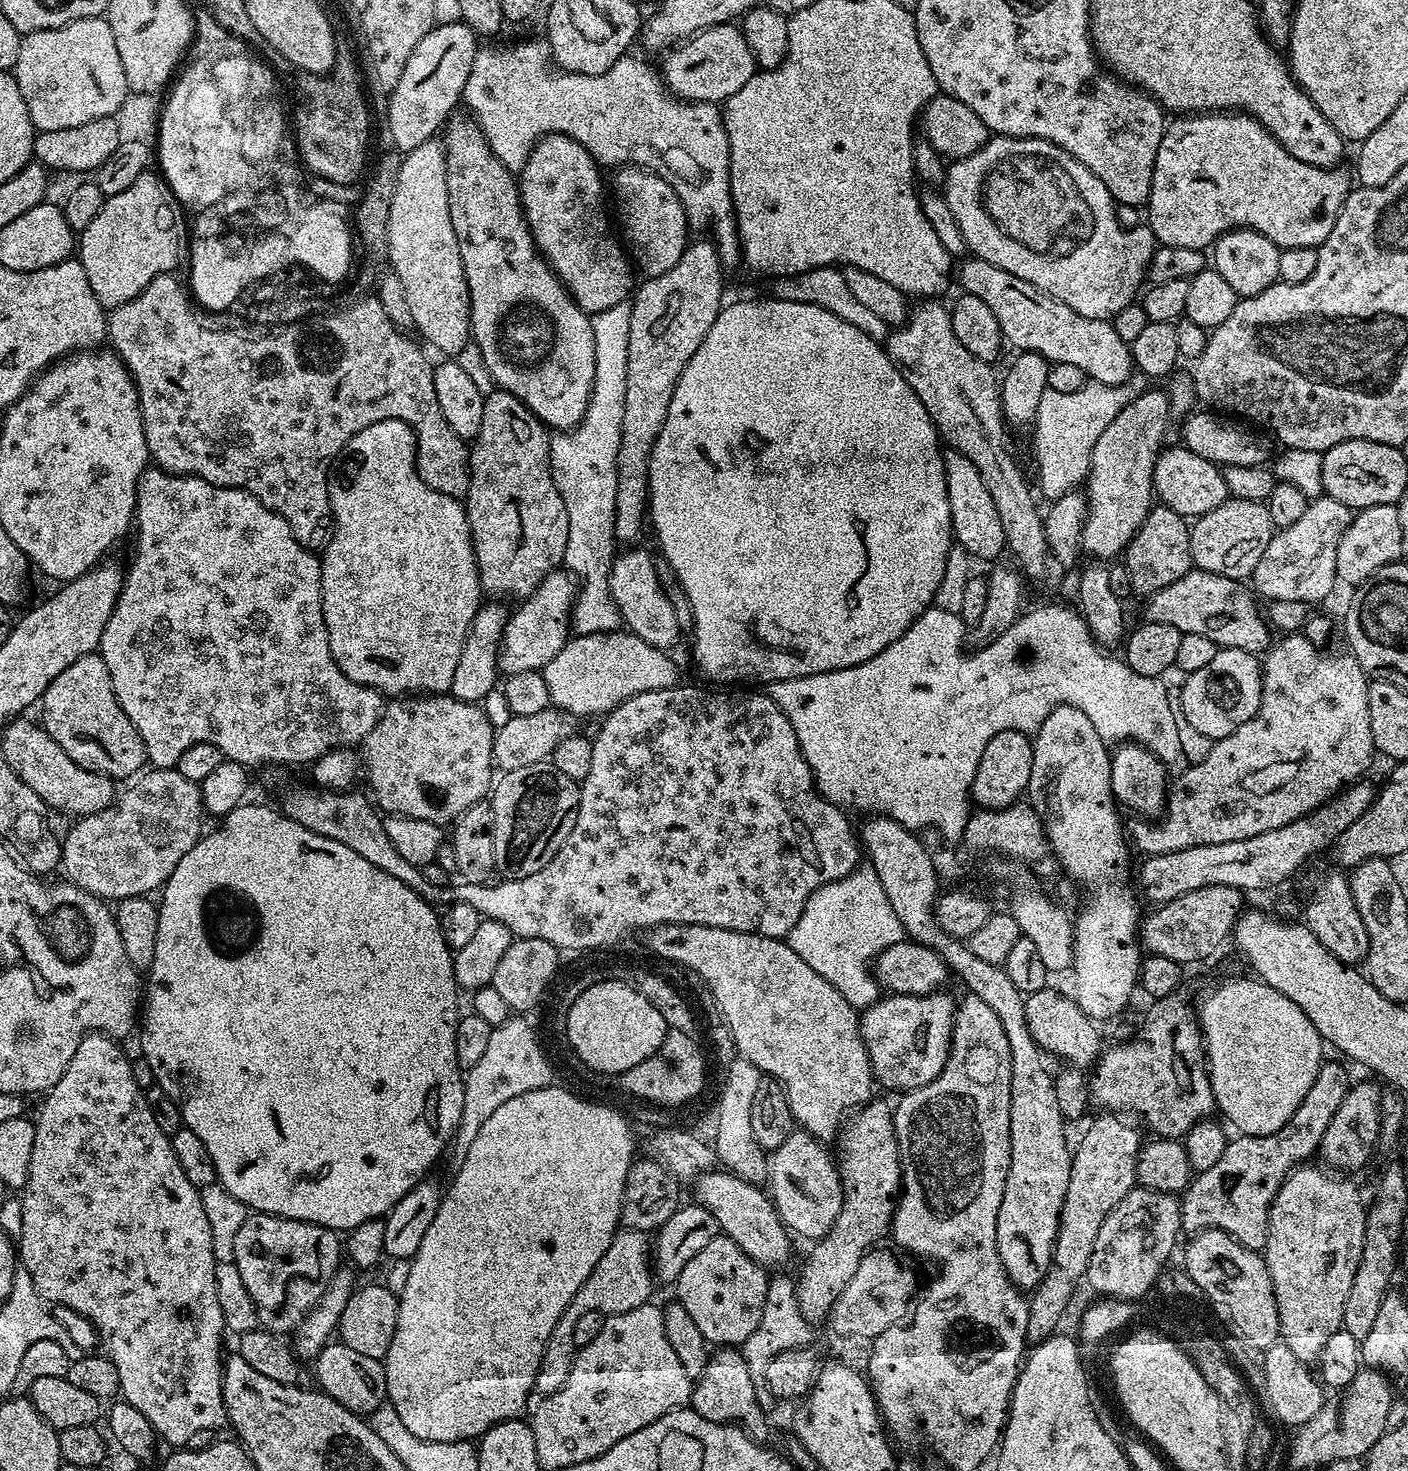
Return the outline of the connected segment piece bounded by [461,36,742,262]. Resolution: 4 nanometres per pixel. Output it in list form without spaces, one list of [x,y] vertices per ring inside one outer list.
[[[547,37],[532,38],[506,48],[481,47],[466,80],[461,99],[468,104],[480,125],[488,145],[507,169],[520,171],[528,161],[534,145],[551,132],[574,138],[596,160],[607,166],[636,165],[661,176],[677,192],[689,221],[712,220],[717,216],[716,232],[728,236],[719,245],[721,261],[739,261],[742,249],[737,240],[738,227],[730,215],[733,211],[730,190],[730,146],[724,129],[721,109],[706,100],[681,100],[666,91],[661,77],[644,60],[625,54],[602,74],[574,74],[560,71],[552,58]]]

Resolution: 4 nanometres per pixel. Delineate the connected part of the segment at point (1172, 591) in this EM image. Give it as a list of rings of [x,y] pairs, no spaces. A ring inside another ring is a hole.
[[[1193,570],[1147,597],[1143,619],[1150,624],[1174,626],[1181,634],[1202,634],[1210,638],[1217,649],[1237,648],[1264,654],[1274,643],[1274,632],[1262,608],[1256,605],[1257,597],[1244,587],[1234,578]]]

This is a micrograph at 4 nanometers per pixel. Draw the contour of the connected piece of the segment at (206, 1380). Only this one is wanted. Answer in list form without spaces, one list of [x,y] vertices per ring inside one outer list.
[[[89,1032],[82,1038],[82,1042],[78,1046],[78,1050],[74,1050],[74,1058],[70,1062],[70,1066],[66,1066],[66,1074],[62,1074],[62,1078],[58,1078],[58,1082],[43,1097],[44,1105],[40,1108],[40,1113],[34,1116],[34,1127],[32,1129],[32,1149],[30,1150],[30,1166],[26,1169],[22,1191],[24,1196],[19,1197],[22,1206],[22,1230],[18,1237],[18,1260],[22,1267],[26,1270],[26,1274],[30,1274],[30,1282],[34,1282],[34,1290],[37,1291],[41,1299],[52,1303],[53,1305],[61,1304],[64,1308],[69,1308],[72,1312],[77,1312],[84,1320],[89,1320],[96,1327],[96,1332],[100,1335],[100,1344],[103,1355],[110,1358],[110,1362],[114,1362],[114,1367],[118,1370],[118,1382],[120,1383],[119,1395],[122,1400],[134,1406],[150,1422],[150,1426],[156,1432],[157,1437],[161,1441],[164,1440],[168,1444],[176,1444],[172,1446],[188,1446],[193,1443],[195,1436],[200,1436],[203,1432],[212,1432],[215,1428],[225,1427],[228,1424],[228,1415],[226,1414],[226,1406],[222,1398],[222,1374],[224,1373],[224,1365],[222,1363],[222,1355],[220,1356],[220,1343],[226,1337],[226,1329],[224,1319],[222,1318],[222,1306],[218,1306],[218,1286],[214,1286],[214,1273],[218,1261],[214,1258],[214,1250],[210,1242],[210,1222],[206,1222],[206,1212],[202,1210],[202,1198],[200,1197],[200,1189],[195,1188],[190,1182],[190,1178],[186,1178],[186,1173],[182,1171],[182,1166],[178,1166],[178,1158],[174,1158],[174,1150],[172,1149],[172,1141],[162,1130],[162,1126],[158,1126],[156,1114],[150,1100],[147,1100],[145,1089],[138,1086],[138,1082],[134,1082],[134,1070],[132,1069],[132,1061],[128,1059],[128,1055],[123,1052],[121,1045],[117,1043],[113,1037],[104,1035],[103,1032]]]

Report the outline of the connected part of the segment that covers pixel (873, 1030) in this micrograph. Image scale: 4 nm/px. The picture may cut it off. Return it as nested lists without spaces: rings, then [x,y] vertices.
[[[941,990],[925,996],[888,994],[877,1000],[871,1008],[863,1009],[860,1016],[860,1033],[870,1054],[875,1083],[885,1084],[888,1088],[911,1090],[934,1082],[934,1078],[942,1074],[948,1061],[948,1051],[952,1049],[952,1031],[956,1021],[957,1005],[957,997],[952,997],[948,990]]]

